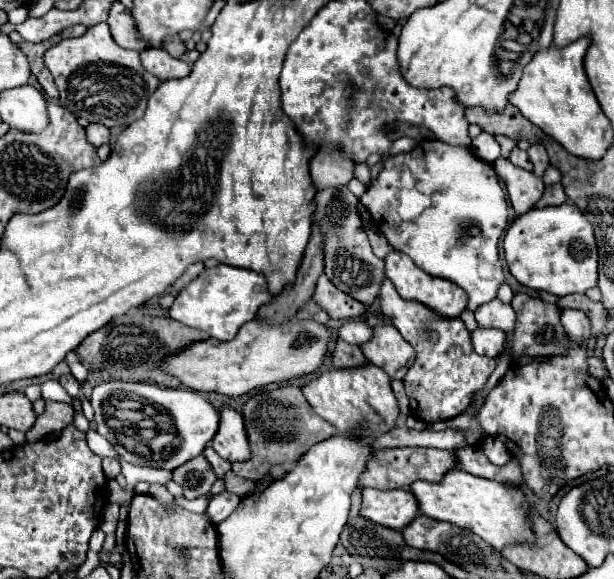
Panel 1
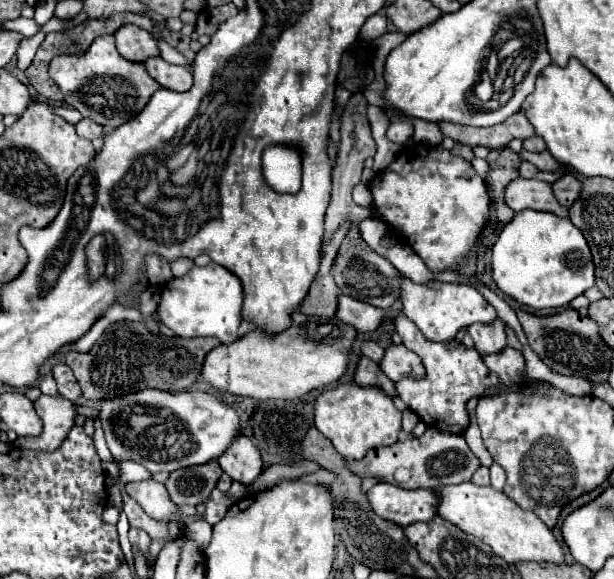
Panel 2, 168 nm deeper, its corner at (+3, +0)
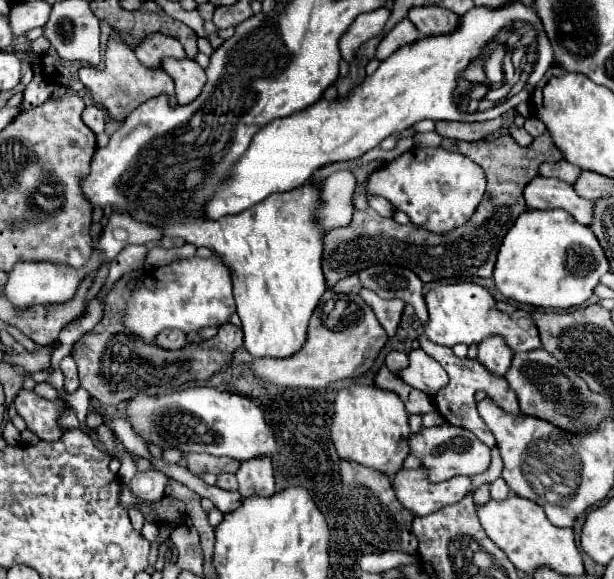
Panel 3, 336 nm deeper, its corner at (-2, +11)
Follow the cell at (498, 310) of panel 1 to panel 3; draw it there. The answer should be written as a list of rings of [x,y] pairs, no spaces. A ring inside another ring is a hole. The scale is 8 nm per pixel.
[[[486,337],[478,345],[478,361],[496,375],[504,375],[512,361],[512,349],[504,345],[502,337]]]

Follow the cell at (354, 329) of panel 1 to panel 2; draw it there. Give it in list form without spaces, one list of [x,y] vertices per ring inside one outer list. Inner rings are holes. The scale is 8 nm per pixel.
[[[363,342],[363,354],[365,354],[367,358],[371,358],[373,362],[381,362],[385,350],[383,350],[379,344],[375,344],[375,342]]]

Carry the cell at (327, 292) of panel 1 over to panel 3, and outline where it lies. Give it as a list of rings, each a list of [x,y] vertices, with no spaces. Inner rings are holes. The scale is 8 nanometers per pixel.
[[[362,289],[360,297],[366,301],[366,305],[372,307],[372,311],[376,313],[376,319],[380,321],[384,331],[388,335],[394,335],[398,321],[400,321],[400,315],[402,315],[402,309],[404,309],[404,301],[400,301],[400,299],[386,301],[386,299],[380,299],[376,293],[372,293],[368,289]]]

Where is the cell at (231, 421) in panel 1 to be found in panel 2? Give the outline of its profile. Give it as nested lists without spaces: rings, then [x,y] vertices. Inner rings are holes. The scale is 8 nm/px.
[[[241,436],[225,454],[219,458],[219,464],[231,480],[251,486],[263,472],[263,460],[259,450],[247,436]]]

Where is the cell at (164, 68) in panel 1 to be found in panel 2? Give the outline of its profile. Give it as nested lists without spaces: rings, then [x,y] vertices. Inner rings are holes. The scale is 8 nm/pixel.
[[[151,58],[145,62],[147,72],[167,90],[173,92],[187,92],[193,86],[193,76],[187,68],[173,66],[163,58]]]

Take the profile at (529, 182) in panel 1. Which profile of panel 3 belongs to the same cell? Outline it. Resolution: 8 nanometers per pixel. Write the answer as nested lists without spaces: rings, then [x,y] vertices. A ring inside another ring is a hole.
[[[536,175],[524,187],[524,199],[530,209],[564,209],[578,223],[590,225],[592,221],[592,205],[594,201],[586,201],[576,195],[574,187],[552,177]]]

